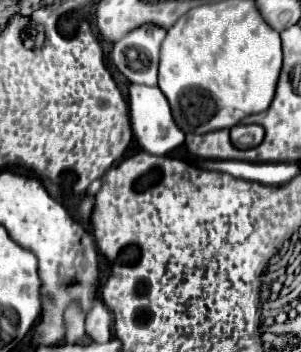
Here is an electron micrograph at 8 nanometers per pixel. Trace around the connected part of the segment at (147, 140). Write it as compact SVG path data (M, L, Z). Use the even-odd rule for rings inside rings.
M129 85L127 87L129 93L129 117L131 117L131 127L135 133L135 139L139 143L139 147L145 153L151 155L165 155L173 149L177 149L179 145L183 145L185 135L183 131L175 125L173 117L171 117L171 109L169 103L165 99L165 95L161 93L159 87L149 87L149 85Z

